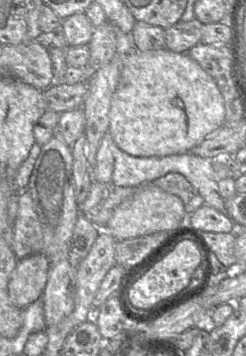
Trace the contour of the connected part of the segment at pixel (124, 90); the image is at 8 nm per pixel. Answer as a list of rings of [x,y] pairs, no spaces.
[[[167,48],[140,52],[133,50],[126,56],[120,58],[120,77],[116,91],[111,100],[109,111],[109,130],[115,144],[127,154],[134,157],[164,157],[175,154],[190,152],[195,146],[200,144],[209,134],[217,130],[224,124],[225,106],[224,100],[215,80],[187,53],[176,53]]]

